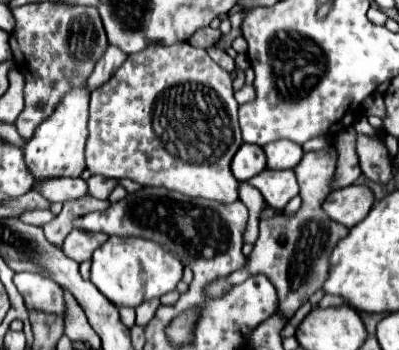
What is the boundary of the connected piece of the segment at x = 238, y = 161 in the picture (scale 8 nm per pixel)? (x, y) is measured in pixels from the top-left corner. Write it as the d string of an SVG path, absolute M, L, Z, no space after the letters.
M243 143L237 155L231 161L231 171L237 181L249 181L251 177L259 175L267 167L267 157L263 147Z

